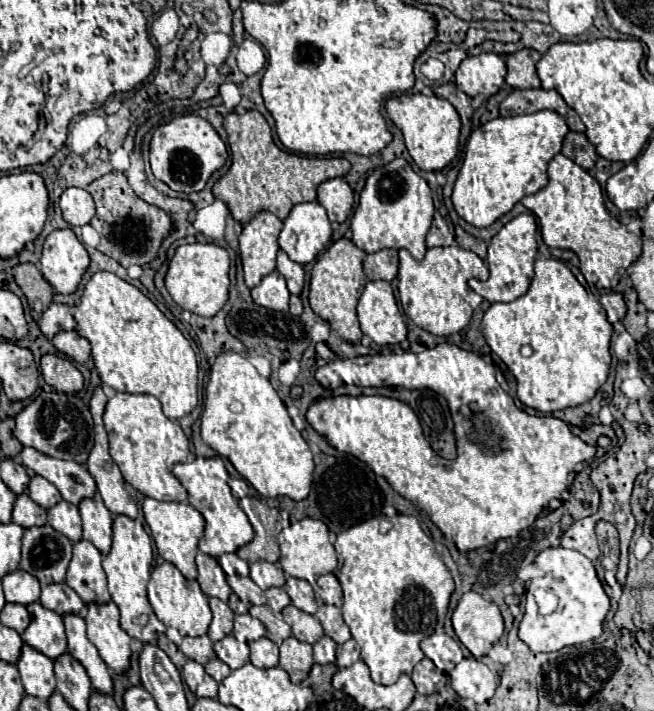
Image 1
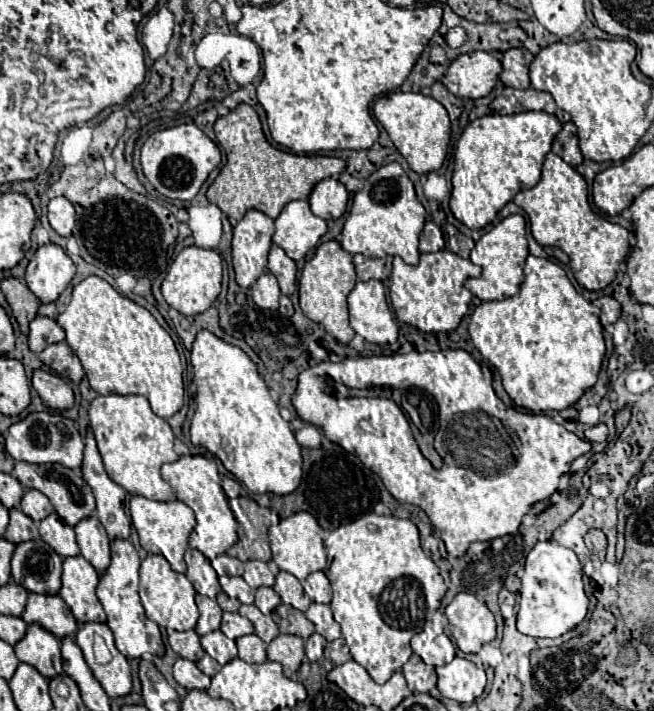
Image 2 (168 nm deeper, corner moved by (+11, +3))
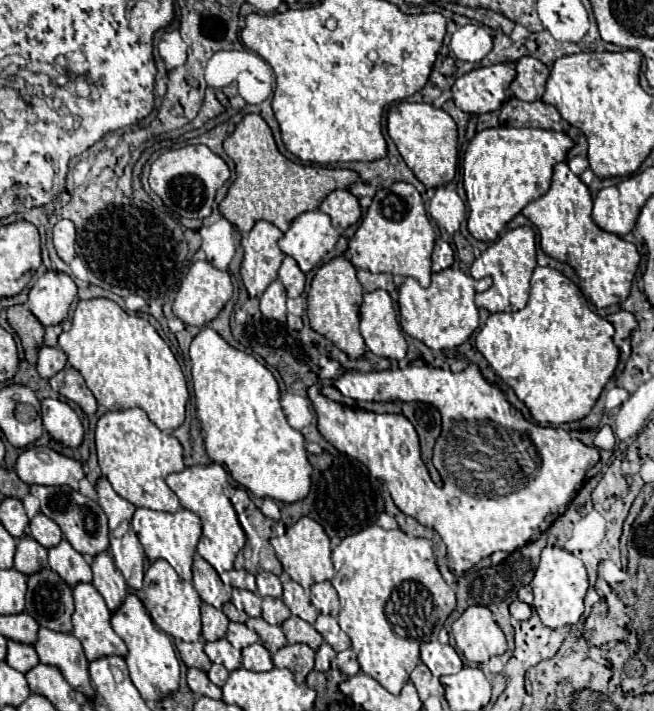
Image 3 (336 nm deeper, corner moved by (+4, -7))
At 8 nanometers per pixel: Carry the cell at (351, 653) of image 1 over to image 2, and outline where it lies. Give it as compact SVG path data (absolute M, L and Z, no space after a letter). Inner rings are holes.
M337 638L333 642L329 642L324 651L324 657L333 664L345 664L351 660L351 654L349 654L349 646L345 644L343 638Z

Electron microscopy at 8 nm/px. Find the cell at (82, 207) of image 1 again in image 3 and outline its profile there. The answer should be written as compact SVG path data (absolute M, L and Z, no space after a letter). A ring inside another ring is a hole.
M58 220L56 226L54 226L54 246L56 246L56 252L58 256L64 260L64 262L70 262L74 258L74 244L76 244L76 228L74 228L74 222L72 220Z

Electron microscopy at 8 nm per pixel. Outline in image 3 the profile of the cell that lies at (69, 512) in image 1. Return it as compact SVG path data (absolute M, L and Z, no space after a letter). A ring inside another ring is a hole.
M66 538L60 540L60 546L52 546L52 550L48 550L48 558L50 568L56 570L66 584L76 586L78 582L92 582L88 560L80 552L76 552Z

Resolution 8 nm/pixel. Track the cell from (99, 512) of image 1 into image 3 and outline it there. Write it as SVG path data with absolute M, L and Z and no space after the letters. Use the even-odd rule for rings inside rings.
M100 552L92 558L92 572L94 572L92 584L102 594L106 606L110 610L116 610L122 604L122 600L128 592L128 586L124 582L124 576L120 574L120 570L116 570L110 552Z

